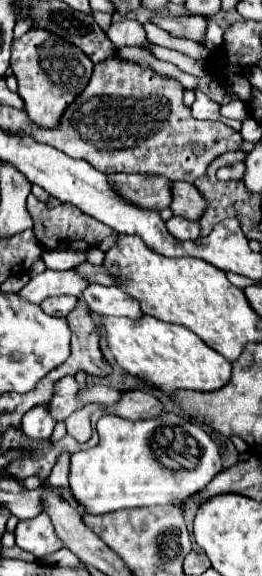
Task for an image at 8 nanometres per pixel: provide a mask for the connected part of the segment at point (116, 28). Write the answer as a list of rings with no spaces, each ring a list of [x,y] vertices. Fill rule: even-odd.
[[[131,19],[111,21],[111,27],[109,27],[109,31],[107,31],[107,37],[109,37],[117,47],[125,47],[125,45],[143,47],[143,45],[147,45],[143,25],[137,23],[137,21],[131,21]]]

